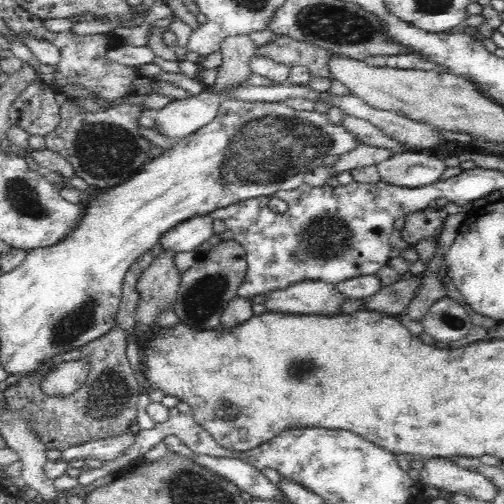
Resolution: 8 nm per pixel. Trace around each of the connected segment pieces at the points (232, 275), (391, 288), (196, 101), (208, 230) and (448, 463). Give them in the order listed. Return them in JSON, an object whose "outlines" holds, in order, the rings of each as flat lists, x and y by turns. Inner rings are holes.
{"outlines":[[[234,239,221,240,208,252,201,253,194,264,181,274,181,283,173,304,179,322,198,332,219,329,224,307,236,297,236,291,244,280,248,266,246,255,245,248]],[[403,273,401,278,388,286,380,287,372,296,363,298,361,310,378,311,396,317,404,313,420,286,423,274,412,276]],[[209,89,186,100,172,101,158,111,156,131,177,142,212,122,221,102,222,99]],[[205,215,204,217,190,218,187,222,171,228,159,240,162,249,176,255,196,250,214,234,212,231,213,221,211,215]],[[444,457,424,459,424,466,419,474,425,486,465,494,473,499,490,503,498,494,497,488,487,477,456,465,452,459]]]}

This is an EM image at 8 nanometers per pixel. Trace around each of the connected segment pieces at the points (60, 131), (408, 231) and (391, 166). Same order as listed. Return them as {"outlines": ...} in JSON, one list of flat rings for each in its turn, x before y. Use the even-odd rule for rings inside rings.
{"outlines":[[[67,98,60,108,59,126,43,137,46,149,58,152,72,163,74,174,90,186,106,189,124,184,151,161,149,152,155,147,138,132,142,110,144,106,124,102,100,113,85,113,74,100]],[[429,206,404,216,406,222,400,232,408,244,415,245,420,241,432,240,433,244,438,245,442,228,444,228,448,216,448,212,439,210,439,208,432,210]],[[421,150,394,154,377,165,382,181,402,188,434,184,440,180,446,168,445,161]]]}

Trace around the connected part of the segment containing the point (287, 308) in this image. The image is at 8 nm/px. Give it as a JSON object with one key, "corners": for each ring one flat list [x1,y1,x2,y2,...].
{"corners":[[302,281,266,293,263,304,270,312,300,315,336,315,346,297,324,281]]}

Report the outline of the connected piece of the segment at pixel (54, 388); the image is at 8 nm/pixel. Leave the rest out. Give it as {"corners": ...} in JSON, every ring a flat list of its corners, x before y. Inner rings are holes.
{"corners":[[81,359,55,364,42,382,43,391,49,395,69,395,86,382,89,362]]}

